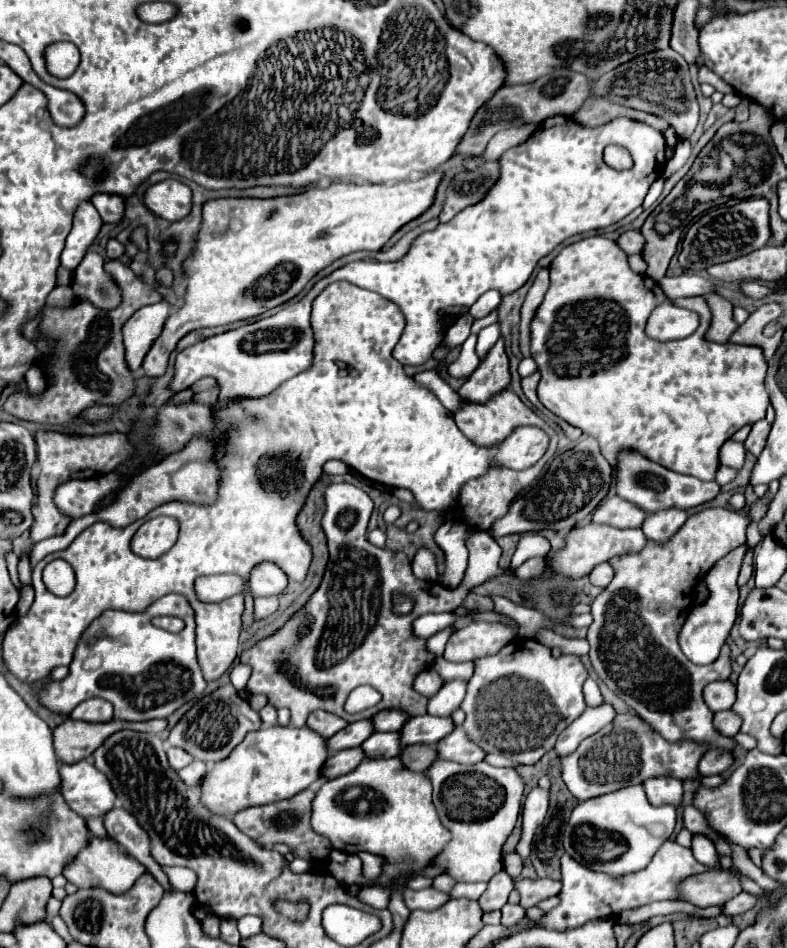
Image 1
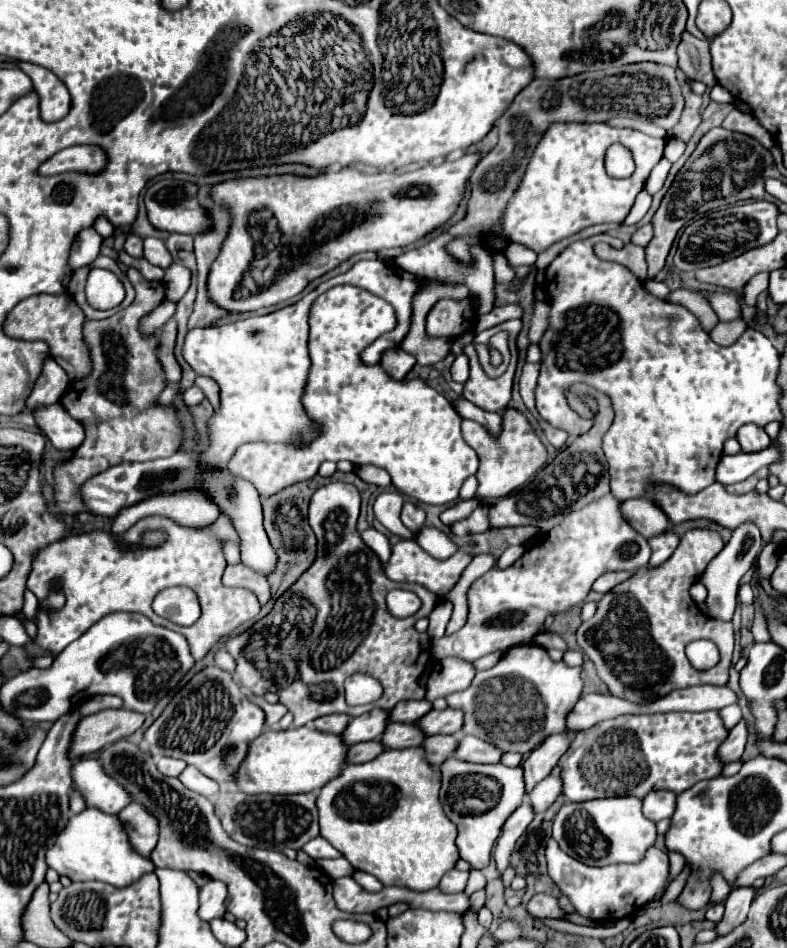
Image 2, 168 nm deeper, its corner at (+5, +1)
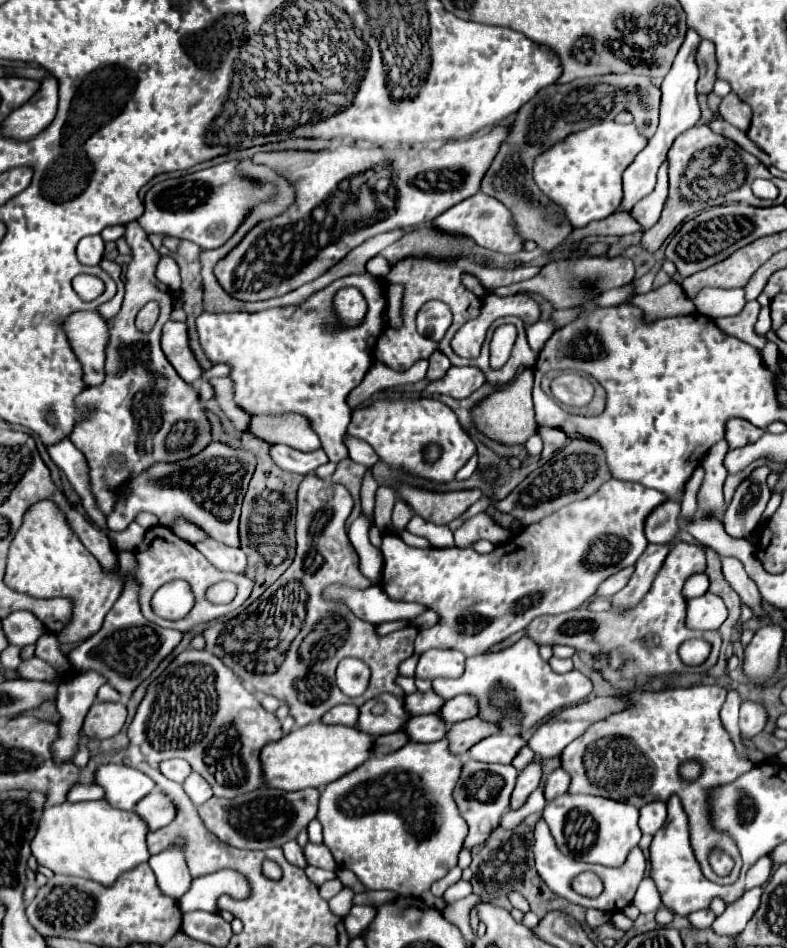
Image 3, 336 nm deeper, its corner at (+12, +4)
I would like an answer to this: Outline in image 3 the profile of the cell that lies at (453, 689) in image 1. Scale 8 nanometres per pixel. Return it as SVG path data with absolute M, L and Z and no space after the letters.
M428 650L420 656L416 666L416 678L460 678L464 672L466 656L456 650Z

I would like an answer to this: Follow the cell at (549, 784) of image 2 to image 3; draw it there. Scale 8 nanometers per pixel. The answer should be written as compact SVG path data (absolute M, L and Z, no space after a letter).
M562 768L554 770L554 772L548 776L548 782L546 782L546 788L544 788L546 800L554 800L556 796L566 794L566 792L568 792L568 784L570 784L568 774L566 774Z

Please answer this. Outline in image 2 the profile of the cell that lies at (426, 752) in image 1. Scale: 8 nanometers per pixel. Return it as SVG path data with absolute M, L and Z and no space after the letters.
M431 735L431 737L425 737L421 747L425 749L427 763L431 763L431 767L439 767L449 755L453 755L457 747L457 737L455 735Z

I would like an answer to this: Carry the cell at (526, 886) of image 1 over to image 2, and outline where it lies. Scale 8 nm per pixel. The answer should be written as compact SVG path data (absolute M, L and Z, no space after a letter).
M539 893L539 895L533 895L527 903L527 911L533 915L533 917L563 917L563 911L559 909L557 905L557 899L547 895L547 893Z

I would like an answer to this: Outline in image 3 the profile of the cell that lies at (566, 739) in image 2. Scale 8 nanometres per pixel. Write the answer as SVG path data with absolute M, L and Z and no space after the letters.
M534 760L528 768L524 768L518 776L516 788L512 792L512 800L510 800L510 810L522 808L524 800L528 800L528 796L538 788L540 784L540 776L542 776L542 766L538 760Z

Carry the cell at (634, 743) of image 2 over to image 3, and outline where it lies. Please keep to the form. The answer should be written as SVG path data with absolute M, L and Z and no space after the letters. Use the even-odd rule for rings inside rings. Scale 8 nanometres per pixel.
M716 684L670 690L630 690L630 706L588 726L586 732L570 742L562 752L562 768L572 776L568 790L570 794L596 794L632 804L636 808L642 808L654 800L666 802L672 794L678 794L688 814L694 856L702 868L702 874L716 884L736 882L742 860L732 836L712 826L708 798L712 788L730 784L744 772L752 770L752 762L736 752L730 734L722 726L720 708L726 694L726 688ZM692 758L702 762L702 776L696 782L684 784L684 780L678 776L678 766ZM712 848L720 848L736 860L730 876L720 878L712 872L708 864L708 854Z

